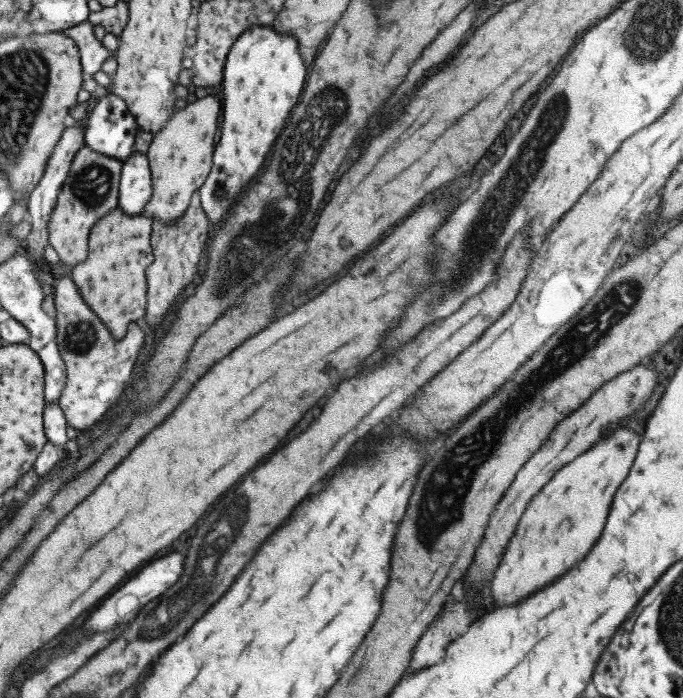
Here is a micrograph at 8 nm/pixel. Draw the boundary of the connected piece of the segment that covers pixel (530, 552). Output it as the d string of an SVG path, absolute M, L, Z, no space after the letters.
M617 427L577 458L562 466L526 504L501 553L488 586L493 608L513 604L545 588L549 582L583 560L599 538L613 492L625 480L637 452L638 435Z

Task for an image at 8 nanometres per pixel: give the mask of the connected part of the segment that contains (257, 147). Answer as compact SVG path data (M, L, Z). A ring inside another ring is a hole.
M253 25L246 28L233 41L227 51L222 72L221 96L221 126L219 126L219 140L213 150L213 166L205 177L204 183L197 189L200 198L200 207L208 218L210 227L219 224L229 212L236 198L243 188L249 184L249 180L261 170L261 164L265 156L269 154L269 148L283 128L291 108L295 106L299 94L303 90L305 74L308 68L304 65L299 54L296 40L293 35L278 33L273 27L267 25Z

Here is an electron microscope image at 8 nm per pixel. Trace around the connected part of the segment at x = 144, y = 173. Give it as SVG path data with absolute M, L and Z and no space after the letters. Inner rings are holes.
M135 151L122 160L117 207L129 216L141 215L151 193L151 173L147 157Z

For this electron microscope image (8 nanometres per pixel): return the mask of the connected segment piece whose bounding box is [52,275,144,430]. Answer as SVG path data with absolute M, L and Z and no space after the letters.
M61 275L54 280L52 292L56 344L65 366L65 382L57 406L61 408L67 426L74 430L85 430L95 424L121 394L125 382L131 376L137 350L143 344L143 332L139 330L139 326L131 324L125 331L123 340L113 340L98 316L85 306L67 275Z

